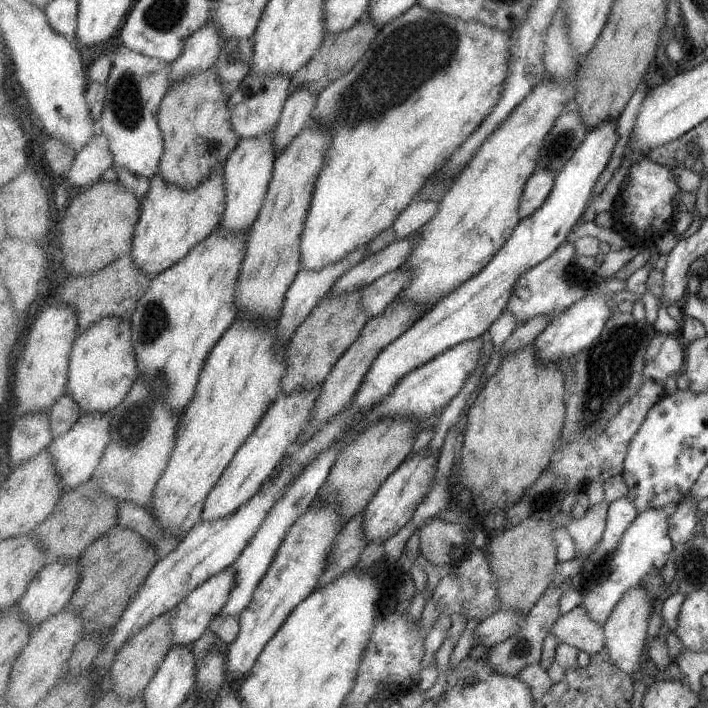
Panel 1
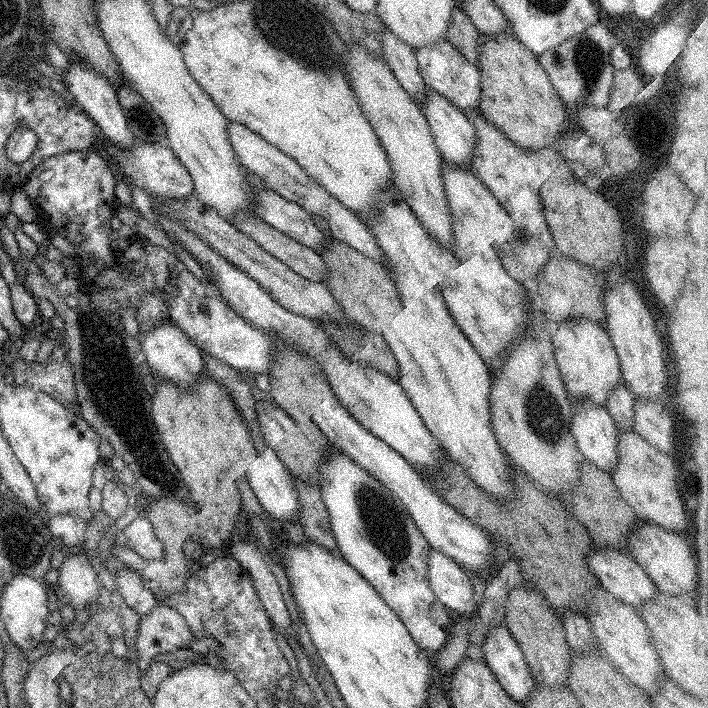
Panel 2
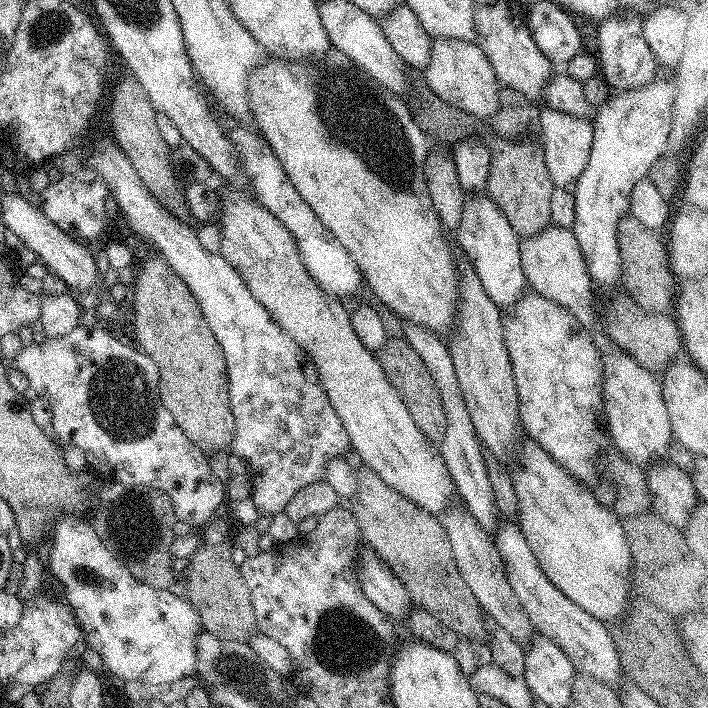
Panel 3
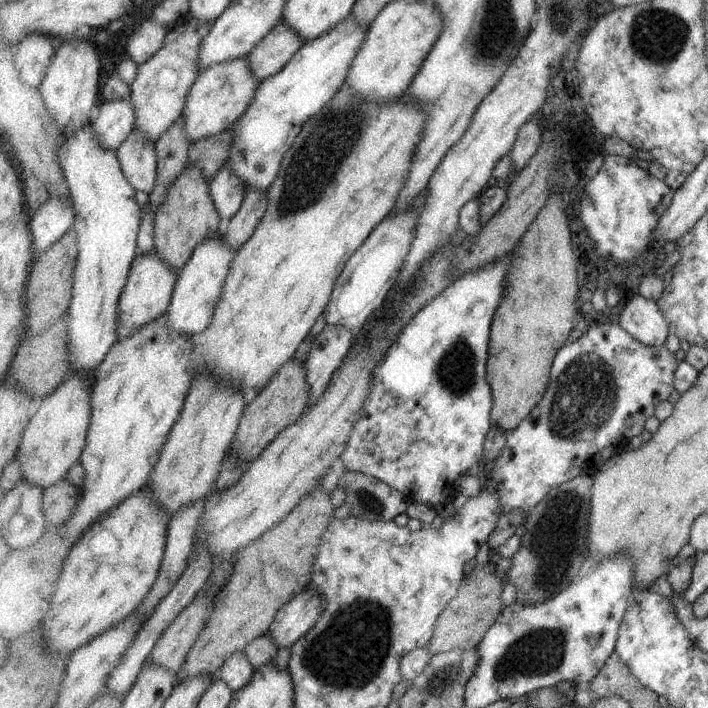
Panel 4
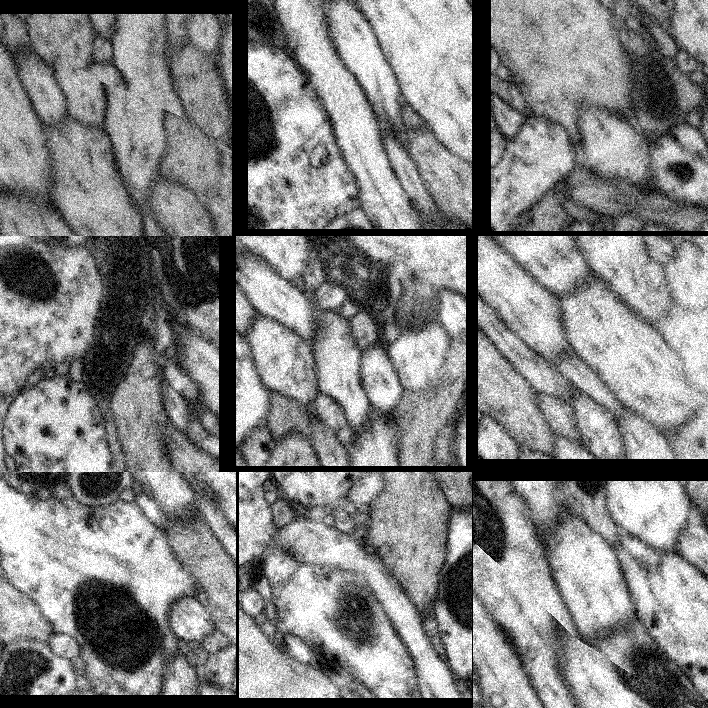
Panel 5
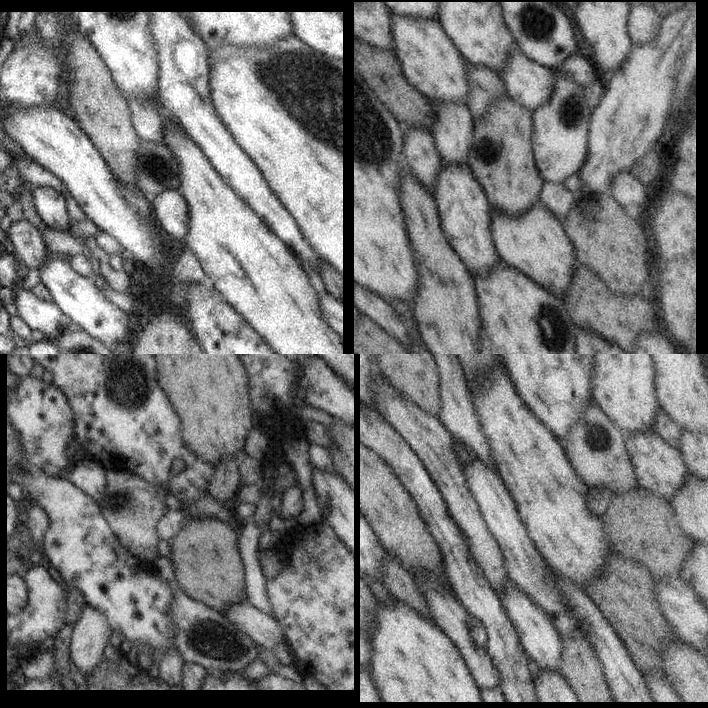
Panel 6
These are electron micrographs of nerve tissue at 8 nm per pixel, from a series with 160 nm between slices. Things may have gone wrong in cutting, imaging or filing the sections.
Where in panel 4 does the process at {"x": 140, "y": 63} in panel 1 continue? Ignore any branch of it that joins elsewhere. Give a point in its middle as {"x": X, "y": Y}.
{"x": 140, "y": 160}

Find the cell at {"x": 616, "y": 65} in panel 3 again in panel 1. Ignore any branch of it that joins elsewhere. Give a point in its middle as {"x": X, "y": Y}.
{"x": 104, "y": 5}

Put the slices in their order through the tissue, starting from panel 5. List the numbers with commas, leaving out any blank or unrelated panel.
5, 4, 3, 6, 1, 2

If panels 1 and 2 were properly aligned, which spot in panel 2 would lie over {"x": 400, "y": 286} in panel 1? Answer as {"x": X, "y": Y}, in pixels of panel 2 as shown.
{"x": 319, "y": 274}

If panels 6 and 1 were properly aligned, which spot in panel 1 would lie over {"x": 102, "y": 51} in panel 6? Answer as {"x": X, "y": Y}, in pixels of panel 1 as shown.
{"x": 594, "y": 40}

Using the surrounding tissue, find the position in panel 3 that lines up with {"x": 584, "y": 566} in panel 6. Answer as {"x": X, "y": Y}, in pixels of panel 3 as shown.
{"x": 579, "y": 572}

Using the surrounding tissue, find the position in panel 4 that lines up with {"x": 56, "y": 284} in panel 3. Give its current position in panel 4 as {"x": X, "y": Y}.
{"x": 651, "y": 284}

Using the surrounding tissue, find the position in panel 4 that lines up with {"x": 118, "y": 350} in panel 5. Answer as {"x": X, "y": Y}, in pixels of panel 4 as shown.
{"x": 559, "y": 124}

